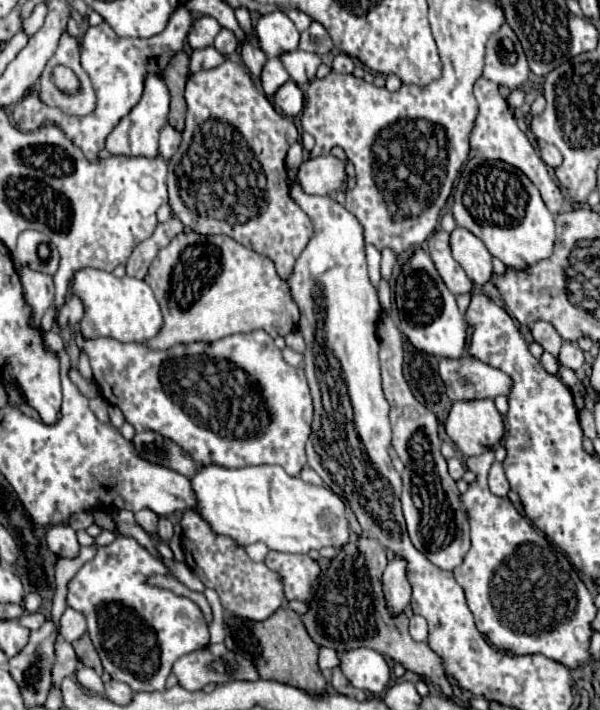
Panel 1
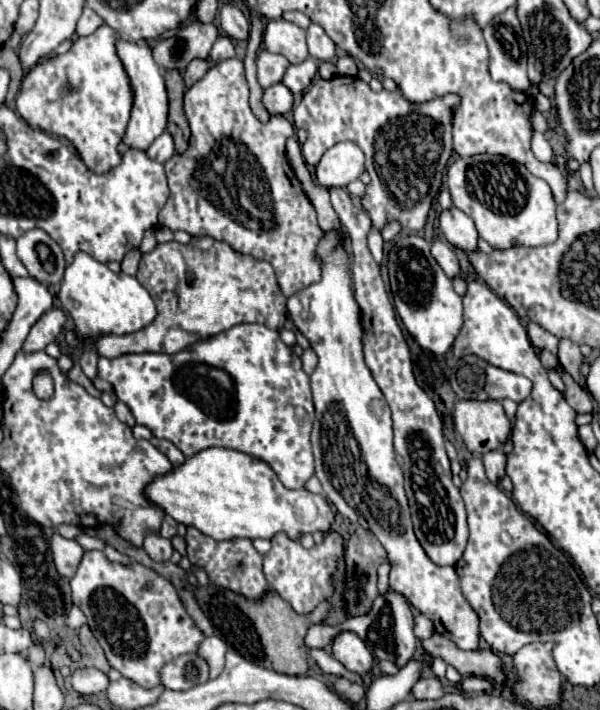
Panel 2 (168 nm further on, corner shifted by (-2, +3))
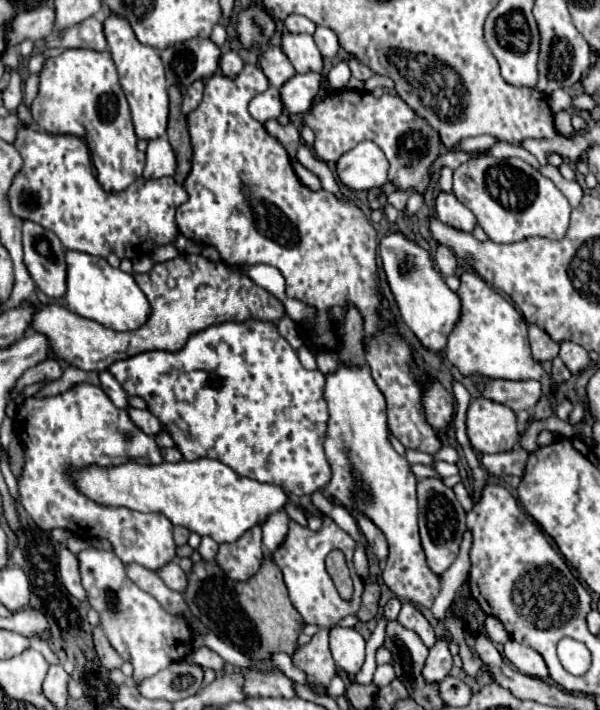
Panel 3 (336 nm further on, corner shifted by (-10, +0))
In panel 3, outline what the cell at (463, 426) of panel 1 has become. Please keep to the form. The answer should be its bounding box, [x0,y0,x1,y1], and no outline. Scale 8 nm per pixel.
[466,397,520,453]

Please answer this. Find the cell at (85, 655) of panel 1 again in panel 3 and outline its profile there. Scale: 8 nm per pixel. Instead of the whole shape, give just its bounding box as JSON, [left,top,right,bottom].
[94,627,124,669]

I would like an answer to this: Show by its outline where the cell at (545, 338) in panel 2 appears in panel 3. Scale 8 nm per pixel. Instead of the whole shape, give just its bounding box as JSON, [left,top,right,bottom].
[528,325,558,363]

